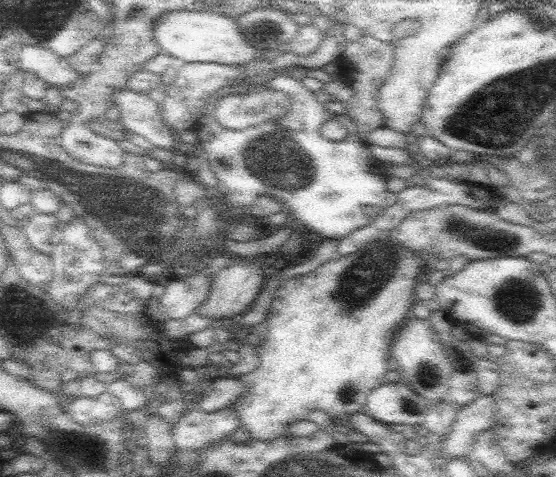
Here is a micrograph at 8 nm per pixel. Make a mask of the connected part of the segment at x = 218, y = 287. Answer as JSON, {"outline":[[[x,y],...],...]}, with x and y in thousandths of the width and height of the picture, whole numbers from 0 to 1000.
{"outline":[[[417,537],[417,556],[392,568],[381,585],[381,604],[371,625],[371,633],[353,650],[363,665],[387,669],[414,667],[428,658],[439,658],[455,642],[464,616],[471,608],[475,585],[475,537],[455,543],[441,543],[430,537]]]}

